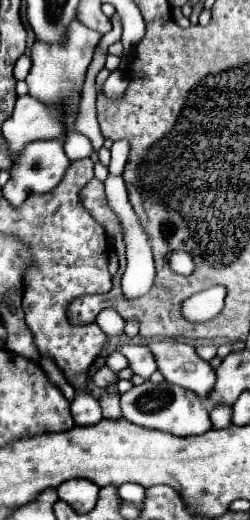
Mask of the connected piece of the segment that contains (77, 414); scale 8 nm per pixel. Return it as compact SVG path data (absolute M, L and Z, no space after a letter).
M76 392L72 400L72 418L76 424L96 424L102 420L102 408L98 406L98 400L94 400L90 394Z

